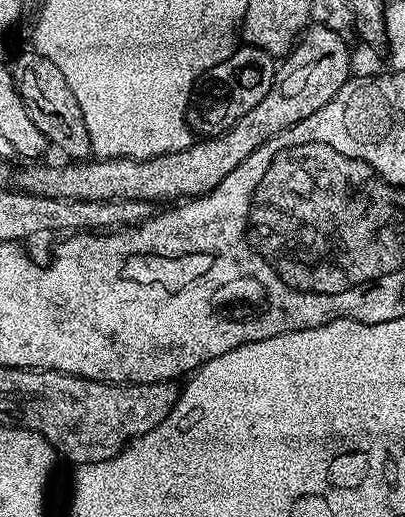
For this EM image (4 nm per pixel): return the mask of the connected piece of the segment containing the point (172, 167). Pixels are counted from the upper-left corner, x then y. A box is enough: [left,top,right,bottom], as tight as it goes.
[20,25,351,201]

